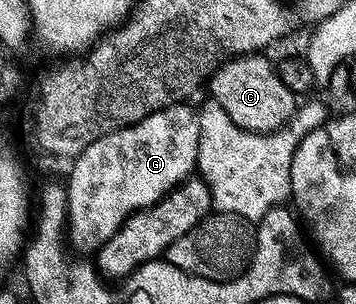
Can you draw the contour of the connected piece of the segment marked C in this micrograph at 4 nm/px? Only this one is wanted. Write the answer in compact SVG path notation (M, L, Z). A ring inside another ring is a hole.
M264 53L238 54L222 61L207 79L208 97L231 116L239 128L254 130L256 134L270 134L285 126L295 117L299 105L298 95L283 84L277 75L277 67L265 59Z

